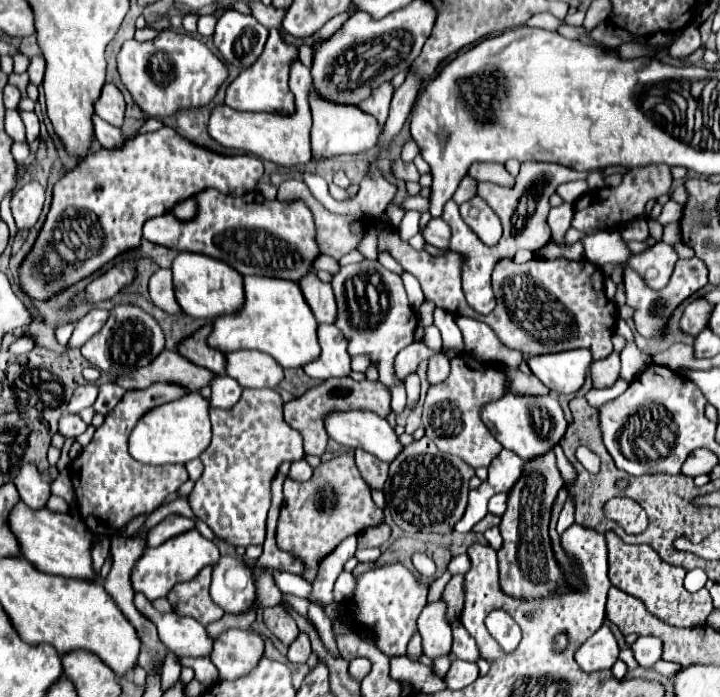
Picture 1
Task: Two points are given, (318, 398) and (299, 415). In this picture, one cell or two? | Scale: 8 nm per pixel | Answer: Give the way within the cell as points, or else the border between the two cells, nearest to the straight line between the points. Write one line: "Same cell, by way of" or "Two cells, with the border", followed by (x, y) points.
Same cell, by way of (310, 398)

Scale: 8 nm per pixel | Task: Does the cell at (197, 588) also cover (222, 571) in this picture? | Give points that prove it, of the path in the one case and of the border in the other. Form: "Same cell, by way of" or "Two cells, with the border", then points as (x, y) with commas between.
Two cells, with the border (211, 566), (212, 576), (209, 592), (213, 602), (222, 607), (225, 614)

